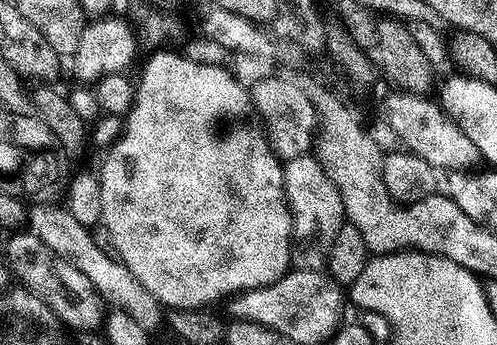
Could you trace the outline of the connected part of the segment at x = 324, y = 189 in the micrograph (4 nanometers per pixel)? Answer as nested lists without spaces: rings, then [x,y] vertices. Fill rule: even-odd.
[[[311,154],[285,162],[284,189],[288,206],[293,211],[297,262],[305,270],[323,270],[327,266],[329,253],[337,240],[337,235],[347,220],[341,193],[319,159]]]

